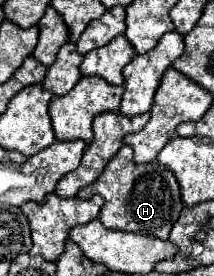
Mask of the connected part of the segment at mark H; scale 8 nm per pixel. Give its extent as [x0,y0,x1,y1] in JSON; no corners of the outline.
[77,145,183,239]

